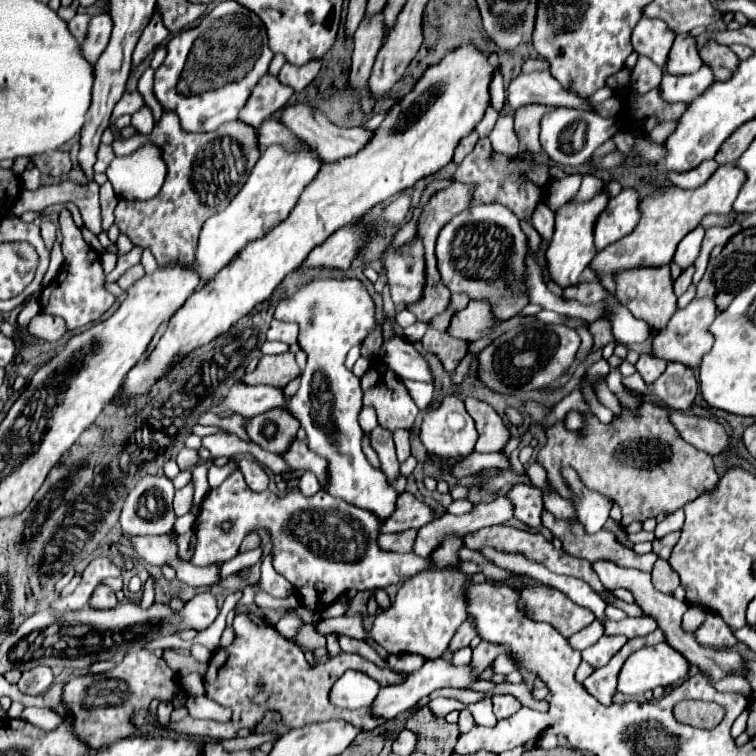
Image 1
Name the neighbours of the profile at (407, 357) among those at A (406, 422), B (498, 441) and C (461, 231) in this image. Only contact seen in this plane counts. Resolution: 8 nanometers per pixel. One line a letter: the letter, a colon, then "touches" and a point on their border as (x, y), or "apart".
A: touches (390, 367)
B: apart
C: apart

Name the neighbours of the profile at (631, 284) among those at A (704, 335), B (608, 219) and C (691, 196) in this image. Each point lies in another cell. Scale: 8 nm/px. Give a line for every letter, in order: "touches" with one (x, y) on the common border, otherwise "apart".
A: touches (669, 321)
B: apart
C: touches (633, 269)

